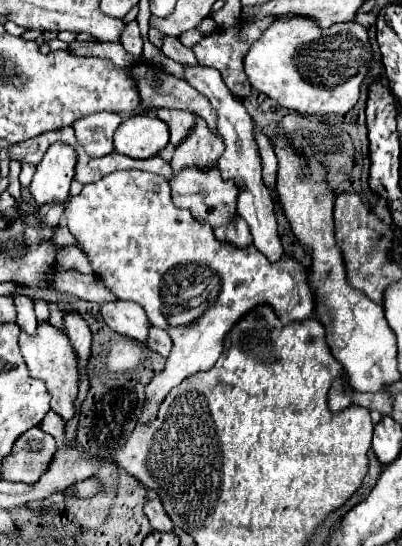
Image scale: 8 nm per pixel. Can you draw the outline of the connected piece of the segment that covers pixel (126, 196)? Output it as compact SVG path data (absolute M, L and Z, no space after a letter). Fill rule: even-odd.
M124 170L112 172L100 178L98 182L86 184L78 196L72 196L66 204L68 228L78 240L78 246L88 256L94 274L102 280L102 284L122 300L138 302L150 320L150 324L162 328L172 338L172 352L162 372L158 372L146 388L146 406L138 422L148 422L154 418L158 404L166 398L168 390L178 386L186 376L196 374L200 370L210 370L222 352L222 340L230 326L242 318L242 314L250 312L256 304L274 306L282 324L310 318L316 312L316 292L310 286L310 266L302 266L294 258L282 258L278 262L268 262L268 258L258 252L254 246L234 248L226 242L220 242L212 234L212 226L204 220L192 216L186 208L176 208L170 198L170 186L166 186L166 178L152 172L142 170ZM208 302L204 314L208 314L208 326L196 326L196 322L186 326L170 326L166 306L180 304L184 308L194 308Z

